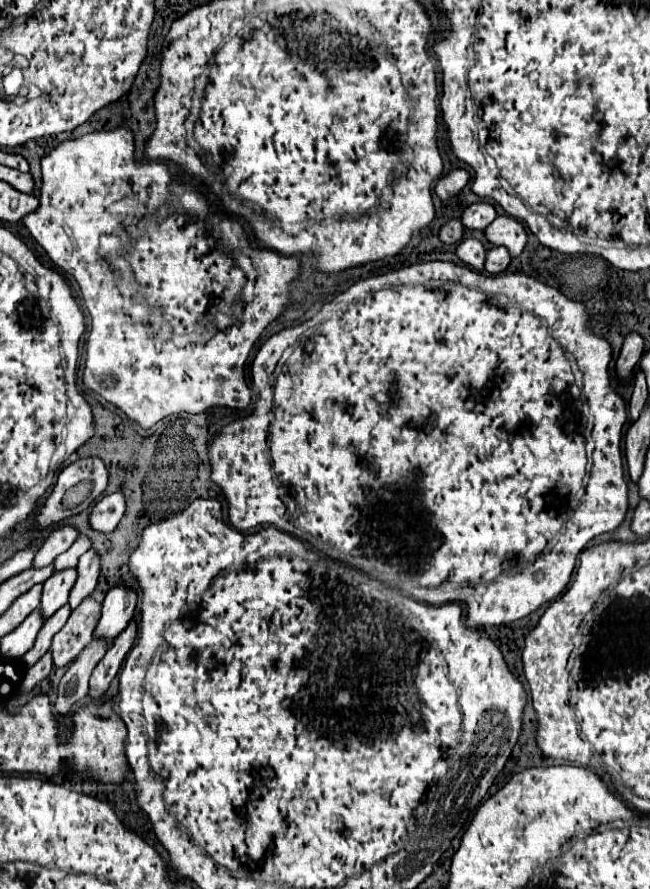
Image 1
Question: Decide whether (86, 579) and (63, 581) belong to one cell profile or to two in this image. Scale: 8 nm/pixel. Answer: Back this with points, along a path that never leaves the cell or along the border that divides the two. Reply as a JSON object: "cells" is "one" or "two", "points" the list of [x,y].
{"cells":"two","points":[[68,604],[69,593],[73,588],[74,582],[76,581],[76,568]]}

